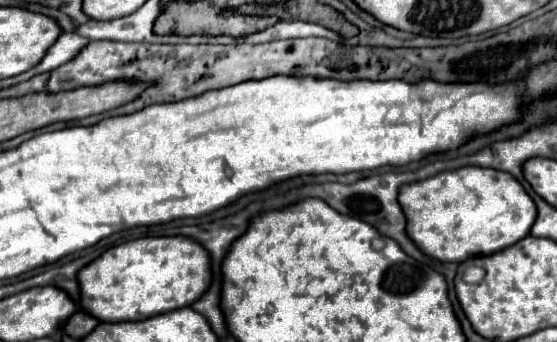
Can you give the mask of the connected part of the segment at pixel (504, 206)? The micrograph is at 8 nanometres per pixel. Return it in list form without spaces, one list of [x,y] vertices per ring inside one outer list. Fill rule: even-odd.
[[[460,167],[454,171],[442,171],[434,177],[406,183],[400,187],[398,203],[406,215],[406,233],[414,245],[432,259],[438,261],[466,261],[476,255],[490,255],[512,243],[518,243],[530,233],[536,219],[536,205],[524,187],[508,173],[488,167]]]

